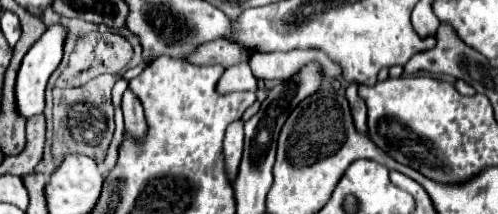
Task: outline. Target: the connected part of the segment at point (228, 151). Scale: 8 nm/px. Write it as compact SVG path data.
M234 121L226 129L226 139L224 139L224 163L226 163L226 175L230 181L238 175L240 159L242 159L242 143L244 143L244 131L242 131L242 121Z

